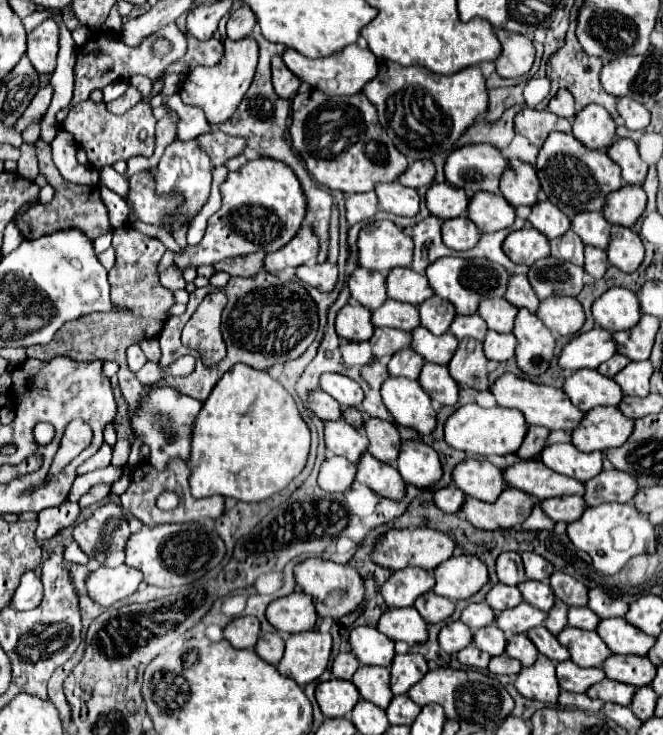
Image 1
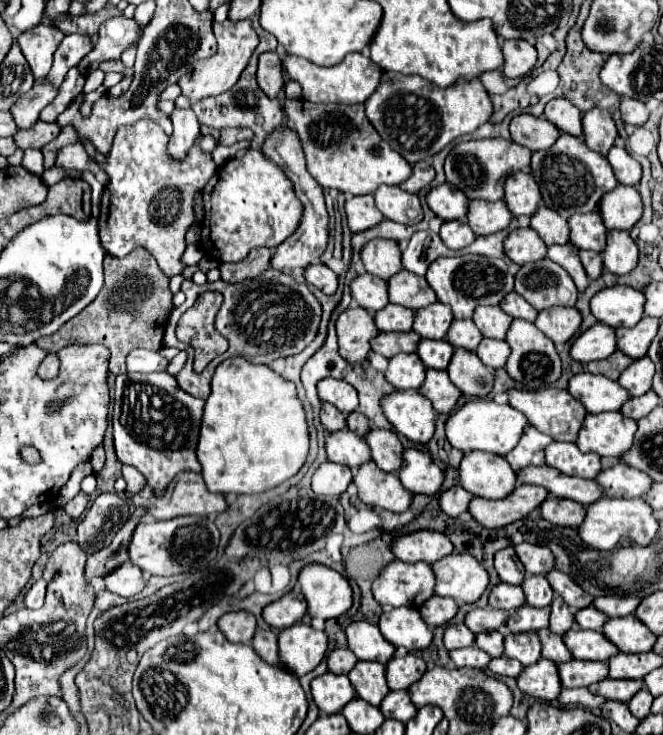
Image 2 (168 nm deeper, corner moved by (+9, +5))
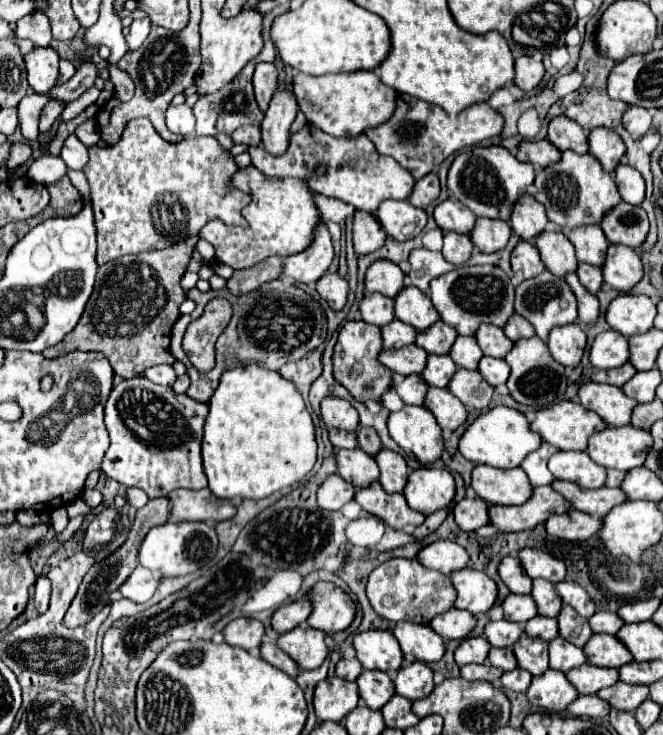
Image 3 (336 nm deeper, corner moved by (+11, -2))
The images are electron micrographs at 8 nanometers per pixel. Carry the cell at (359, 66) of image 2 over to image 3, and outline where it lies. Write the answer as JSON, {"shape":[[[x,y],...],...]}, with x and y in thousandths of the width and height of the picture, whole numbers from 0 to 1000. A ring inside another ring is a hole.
{"shape":[[[449,98],[443,103],[443,131],[462,163],[507,188],[540,185],[552,174],[582,166],[591,158],[597,139],[597,125],[576,114],[567,98],[516,98],[489,103]]]}

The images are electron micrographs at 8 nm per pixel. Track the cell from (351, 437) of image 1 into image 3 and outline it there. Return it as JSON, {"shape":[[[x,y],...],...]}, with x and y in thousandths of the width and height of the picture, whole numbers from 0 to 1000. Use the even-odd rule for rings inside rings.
{"shape":[[[543,610],[510,612],[507,615],[507,631],[510,631],[510,645],[522,656],[531,656],[537,664],[558,661],[573,648],[567,626]]]}

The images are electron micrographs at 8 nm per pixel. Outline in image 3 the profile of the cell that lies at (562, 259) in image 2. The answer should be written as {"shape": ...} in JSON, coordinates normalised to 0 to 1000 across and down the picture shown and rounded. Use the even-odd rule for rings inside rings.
{"shape":[[[857,370],[857,376],[851,376],[851,381],[863,392],[869,408],[872,408],[872,433],[875,433],[872,438],[893,441],[902,433],[902,405],[875,386],[869,370]]]}

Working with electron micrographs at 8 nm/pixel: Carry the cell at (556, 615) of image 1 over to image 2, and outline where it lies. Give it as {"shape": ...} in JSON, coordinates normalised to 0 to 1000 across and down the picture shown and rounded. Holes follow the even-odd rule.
{"shape":[[[836,812],[833,818],[833,837],[830,837],[830,856],[842,864],[851,864],[854,859],[863,856],[863,850],[869,848],[866,842],[866,831],[857,829],[857,823],[848,818],[848,812]]]}

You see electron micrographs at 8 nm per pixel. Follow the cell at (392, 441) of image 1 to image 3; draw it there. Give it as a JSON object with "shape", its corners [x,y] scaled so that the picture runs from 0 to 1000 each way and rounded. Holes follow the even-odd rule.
{"shape":[[[573,610],[573,615],[564,620],[573,634],[573,659],[582,669],[606,669],[615,650],[615,634],[612,626],[585,610]]]}

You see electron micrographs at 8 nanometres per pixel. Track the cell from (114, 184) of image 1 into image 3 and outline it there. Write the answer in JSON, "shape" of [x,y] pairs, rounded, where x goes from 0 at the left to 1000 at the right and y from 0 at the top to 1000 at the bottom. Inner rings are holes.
{"shape":[[[140,162],[125,166],[118,171],[112,182],[131,200],[146,196],[152,188],[145,165]]]}

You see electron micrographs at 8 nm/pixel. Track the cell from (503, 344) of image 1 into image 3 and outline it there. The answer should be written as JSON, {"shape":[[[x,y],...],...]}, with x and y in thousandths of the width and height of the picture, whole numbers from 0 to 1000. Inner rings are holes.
{"shape":[[[727,484],[721,503],[724,503],[727,514],[730,514],[739,525],[751,525],[751,522],[763,520],[763,517],[766,517],[766,509],[769,509],[766,495],[763,495],[757,487],[748,490],[748,487],[742,487],[742,484]]]}

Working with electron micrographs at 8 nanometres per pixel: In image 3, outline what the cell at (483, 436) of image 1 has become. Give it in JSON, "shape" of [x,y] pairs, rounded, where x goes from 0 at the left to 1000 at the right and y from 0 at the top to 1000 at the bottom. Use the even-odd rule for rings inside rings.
{"shape":[[[748,552],[724,563],[703,582],[697,596],[691,599],[691,612],[703,626],[715,631],[736,631],[748,637],[778,637],[793,623],[793,618],[799,618],[802,612],[814,607],[814,601],[817,596],[796,582],[796,571],[787,561],[763,555],[763,552]]]}

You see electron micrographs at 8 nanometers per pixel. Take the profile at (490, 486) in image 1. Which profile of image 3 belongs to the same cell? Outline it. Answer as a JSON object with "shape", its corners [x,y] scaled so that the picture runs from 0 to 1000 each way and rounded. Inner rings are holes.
{"shape":[[[718,634],[709,661],[733,686],[790,686],[802,675],[802,661],[787,637],[757,639],[742,634]]]}

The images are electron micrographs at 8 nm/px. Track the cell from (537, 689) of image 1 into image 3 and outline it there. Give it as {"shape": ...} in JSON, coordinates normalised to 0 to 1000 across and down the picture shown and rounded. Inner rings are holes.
{"shape":[[[833,909],[814,920],[805,920],[793,941],[793,950],[802,961],[814,961],[830,969],[851,969],[869,947],[872,941],[863,936],[863,931],[857,931],[854,920]]]}

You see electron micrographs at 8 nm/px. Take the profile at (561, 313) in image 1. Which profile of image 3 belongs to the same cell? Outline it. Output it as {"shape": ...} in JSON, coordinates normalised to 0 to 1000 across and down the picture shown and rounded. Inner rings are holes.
{"shape":[[[854,441],[851,446],[833,446],[827,457],[827,473],[839,493],[854,501],[866,501],[884,473],[884,454],[875,441]]]}

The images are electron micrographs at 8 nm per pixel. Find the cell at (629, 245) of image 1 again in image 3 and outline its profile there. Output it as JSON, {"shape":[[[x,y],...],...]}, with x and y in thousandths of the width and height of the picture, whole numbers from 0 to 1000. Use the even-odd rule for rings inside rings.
{"shape":[[[920,332],[908,367],[914,386],[920,386],[926,395],[950,397],[968,378],[968,354],[953,337]]]}

